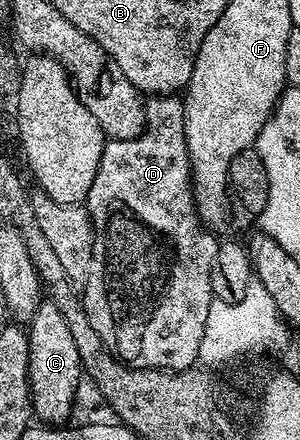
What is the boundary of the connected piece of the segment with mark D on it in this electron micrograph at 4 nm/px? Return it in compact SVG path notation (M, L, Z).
M177 95L152 96L145 101L146 128L131 140L107 139L100 166L96 170L96 178L92 178L92 190L88 190L84 207L90 220L94 223L94 249L92 250L92 266L86 279L86 287L81 289L82 305L88 314L88 322L96 329L96 334L104 338L104 346L114 353L123 364L131 368L160 368L171 372L184 372L199 363L200 342L204 338L204 324L207 321L210 301L214 298L210 271L212 262L216 262L219 237L207 230L198 218L194 208L194 186L190 182L190 159L184 134L184 106Z

